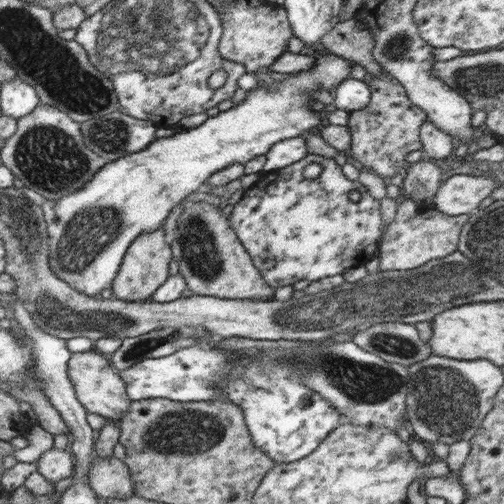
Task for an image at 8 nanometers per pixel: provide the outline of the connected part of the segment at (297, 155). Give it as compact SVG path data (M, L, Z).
M296 136L289 140L282 140L274 147L271 147L265 158L267 162L263 167L262 174L270 174L270 172L277 172L282 168L287 168L296 162L305 158L308 154L304 138Z

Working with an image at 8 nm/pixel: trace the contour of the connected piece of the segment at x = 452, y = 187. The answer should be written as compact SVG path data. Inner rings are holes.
M486 172L474 176L458 174L445 179L438 187L432 204L434 210L448 216L469 215L484 198L492 196L492 191L498 187L497 178Z

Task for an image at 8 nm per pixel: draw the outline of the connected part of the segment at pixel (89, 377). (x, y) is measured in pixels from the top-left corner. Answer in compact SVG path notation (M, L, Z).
M96 350L74 353L68 362L68 375L78 401L88 411L112 420L121 420L126 415L133 400L129 396L125 382L110 366L109 358Z

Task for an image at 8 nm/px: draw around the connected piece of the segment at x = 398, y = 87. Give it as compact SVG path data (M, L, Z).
M386 72L372 77L369 88L370 103L349 114L347 128L351 134L352 157L362 163L363 170L398 181L398 170L406 165L406 156L414 150L423 149L419 129L427 122L427 115L409 100L402 83Z

